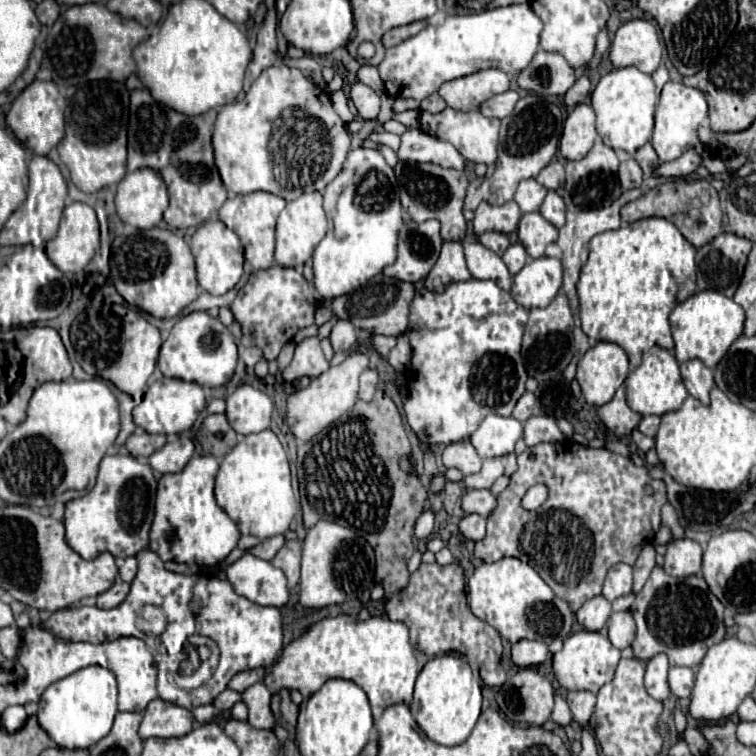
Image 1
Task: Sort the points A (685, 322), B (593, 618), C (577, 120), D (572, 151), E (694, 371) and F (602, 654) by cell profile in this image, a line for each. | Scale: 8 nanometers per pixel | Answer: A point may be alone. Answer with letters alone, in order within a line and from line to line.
A
B
C D
E
F

